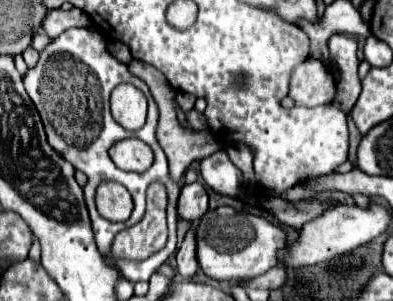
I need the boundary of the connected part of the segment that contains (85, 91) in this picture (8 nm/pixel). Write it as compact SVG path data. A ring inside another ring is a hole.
M69 28L65 30L61 36L53 38L39 54L39 62L27 70L27 74L23 76L23 84L25 90L29 94L29 98L33 100L35 108L39 110L39 116L43 120L49 144L65 158L69 160L75 170L81 170L83 174L87 174L89 182L83 188L85 192L85 202L89 208L89 216L91 216L91 224L93 224L93 232L95 232L95 242L99 246L101 252L109 250L109 244L113 242L113 236L119 230L125 230L133 224L137 224L143 214L145 214L145 198L147 198L147 188L153 182L161 182L167 188L167 196L169 196L169 208L167 208L167 224L169 224L169 238L165 248L151 254L147 260L143 262L125 262L125 276L129 276L135 282L149 282L149 278L159 270L161 264L165 264L165 260L173 254L177 249L177 198L179 198L179 186L173 184L173 180L169 180L169 170L167 170L167 156L161 150L155 130L157 130L157 122L159 122L159 110L157 104L147 88L147 84L143 80L139 80L137 76L133 76L125 64L121 64L117 58L113 58L107 50L107 44L103 40L103 36L99 32L87 30L87 28ZM129 82L133 86L137 86L141 92L145 92L147 100L149 100L149 116L143 128L139 130L127 130L123 128L119 122L115 122L115 118L111 116L111 108L109 108L109 96L113 92L115 86ZM121 138L139 138L145 144L151 146L151 150L155 152L155 162L153 166L143 172L123 172L119 170L113 160L109 158L109 148L121 140ZM103 180L115 180L123 186L127 186L129 194L133 196L135 208L133 214L127 222L115 224L115 222L107 222L103 220L103 216L95 210L95 192L97 186Z

